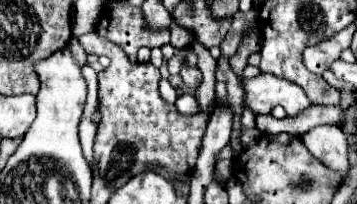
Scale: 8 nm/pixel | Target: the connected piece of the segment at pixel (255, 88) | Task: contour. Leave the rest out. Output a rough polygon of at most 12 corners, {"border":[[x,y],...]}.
{"border":[[274,74],[244,80],[256,114],[312,104],[298,84]]}

